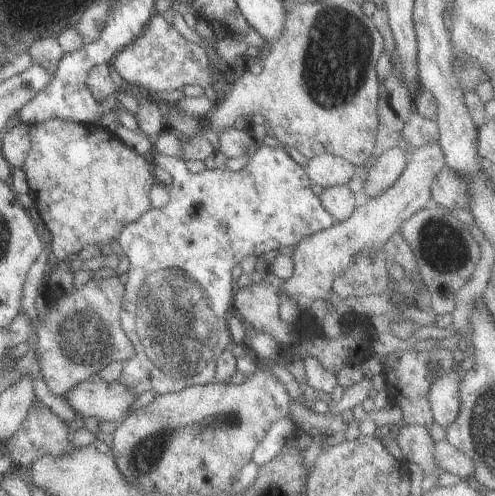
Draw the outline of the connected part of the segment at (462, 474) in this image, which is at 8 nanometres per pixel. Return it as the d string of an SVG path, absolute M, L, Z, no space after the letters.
M446 440L435 443L434 461L442 472L457 475L461 480L472 480L476 473L476 464L472 458Z

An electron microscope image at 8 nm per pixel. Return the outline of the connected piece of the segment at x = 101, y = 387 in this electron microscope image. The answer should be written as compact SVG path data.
M101 381L80 382L64 398L76 412L76 416L94 417L100 421L124 420L130 413L136 396L120 382L108 384Z

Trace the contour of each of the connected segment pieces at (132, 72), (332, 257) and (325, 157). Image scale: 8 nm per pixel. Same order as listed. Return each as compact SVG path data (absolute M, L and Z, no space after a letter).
M155 12L144 31L129 46L117 53L110 66L124 79L126 87L138 87L147 92L172 91L187 85L197 85L204 89L213 84L211 59L208 48L186 40L170 22Z
M438 141L412 150L404 171L383 194L368 199L364 206L357 207L355 213L346 220L304 238L296 246L291 257L293 274L281 285L280 298L291 297L301 310L306 311L310 310L316 299L327 301L335 279L351 264L361 249L382 247L411 215L430 206L432 184L445 167L445 155Z
M323 153L311 157L303 169L312 185L334 187L347 184L358 168L344 158Z

